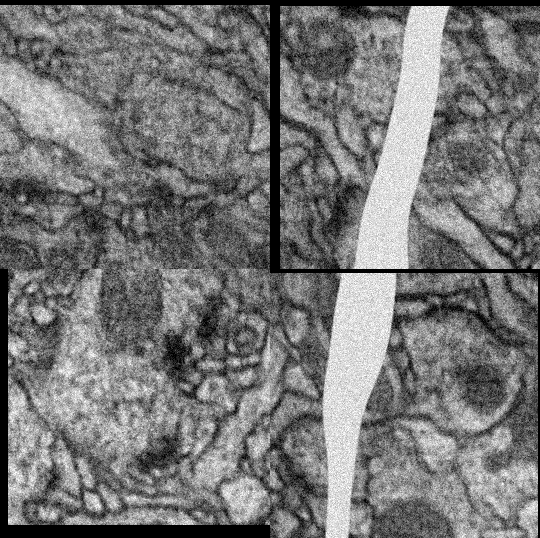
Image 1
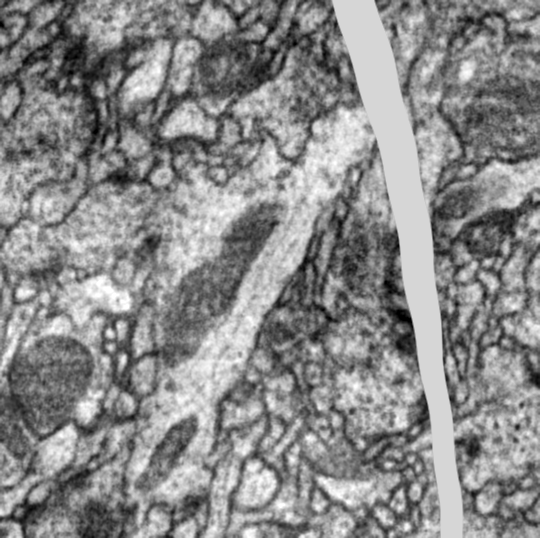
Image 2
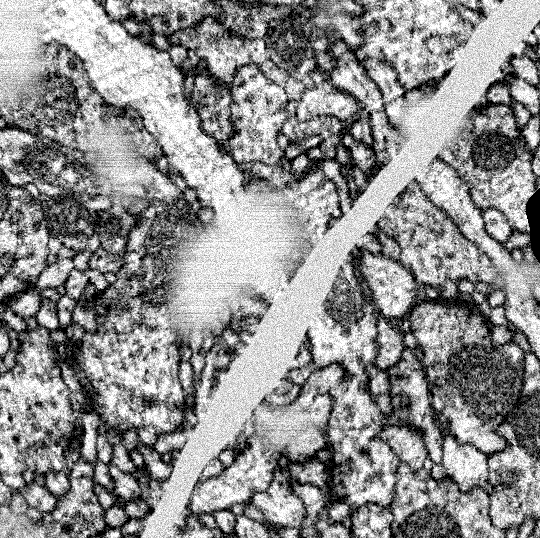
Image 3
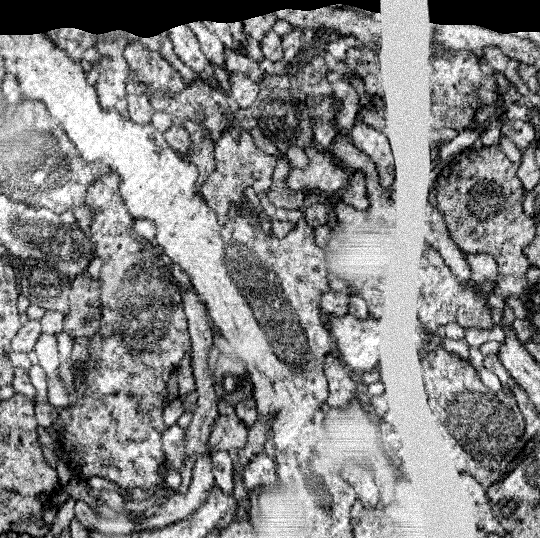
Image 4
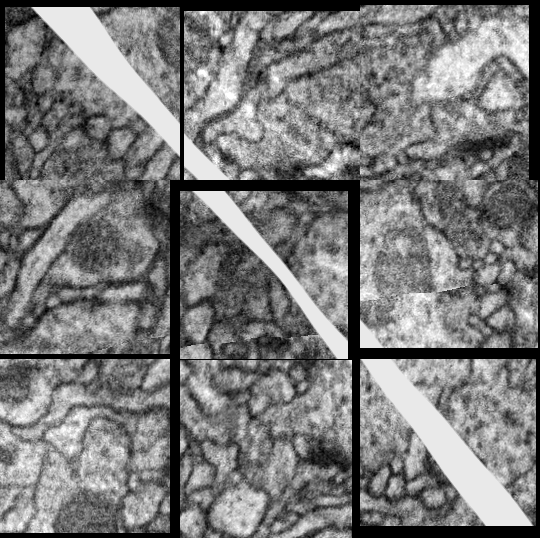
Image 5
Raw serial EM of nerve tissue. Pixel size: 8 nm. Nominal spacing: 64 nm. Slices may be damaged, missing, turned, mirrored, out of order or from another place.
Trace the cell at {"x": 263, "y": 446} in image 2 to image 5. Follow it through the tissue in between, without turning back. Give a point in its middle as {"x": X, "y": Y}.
{"x": 276, "y": 385}

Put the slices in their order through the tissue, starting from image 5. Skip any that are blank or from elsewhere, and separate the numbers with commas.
5, 1, 3, 4, 2

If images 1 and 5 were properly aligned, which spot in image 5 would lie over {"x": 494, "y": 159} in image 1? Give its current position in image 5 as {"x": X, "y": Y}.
{"x": 44, "y": 165}

